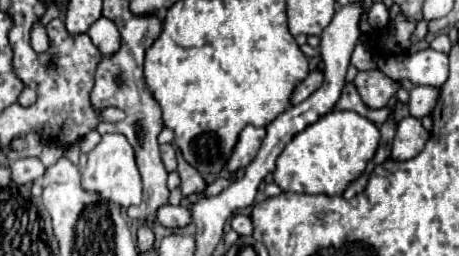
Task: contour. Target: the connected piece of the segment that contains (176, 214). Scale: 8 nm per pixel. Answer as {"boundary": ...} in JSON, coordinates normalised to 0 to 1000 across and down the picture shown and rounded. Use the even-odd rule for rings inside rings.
{"boundary":[[[359,797],[342,820],[342,867],[359,891],[403,891],[407,875],[416,875],[416,820],[399,805]]]}

